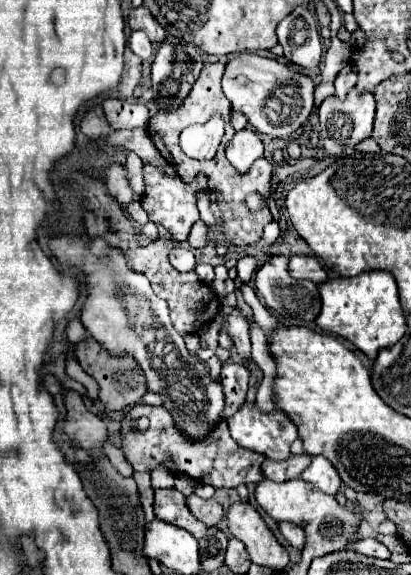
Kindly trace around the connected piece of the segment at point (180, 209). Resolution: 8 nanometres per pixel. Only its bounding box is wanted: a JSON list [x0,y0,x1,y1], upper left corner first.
[141,161,209,243]

